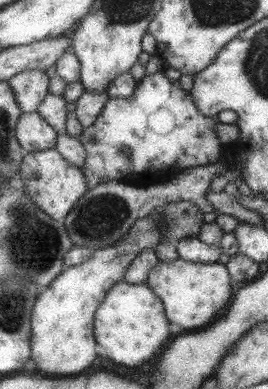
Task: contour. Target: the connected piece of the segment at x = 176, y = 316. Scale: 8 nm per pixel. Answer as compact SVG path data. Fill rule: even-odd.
M181 258L173 262L159 262L149 271L148 285L153 289L153 293L165 304L165 314L171 324L179 324L181 328L197 328L201 330L207 324L213 324L213 320L218 318L221 310L231 305L233 300L233 290L231 289L232 279L223 264L215 263L195 263L187 262Z

